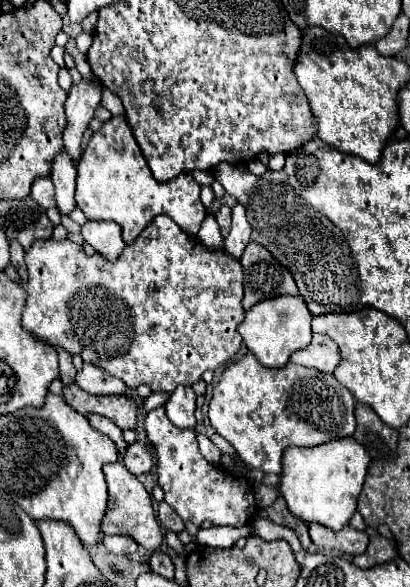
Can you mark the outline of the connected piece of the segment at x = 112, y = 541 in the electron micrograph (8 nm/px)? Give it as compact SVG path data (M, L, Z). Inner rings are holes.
M105 536L103 544L113 552L113 554L133 554L137 552L137 542L131 536Z

